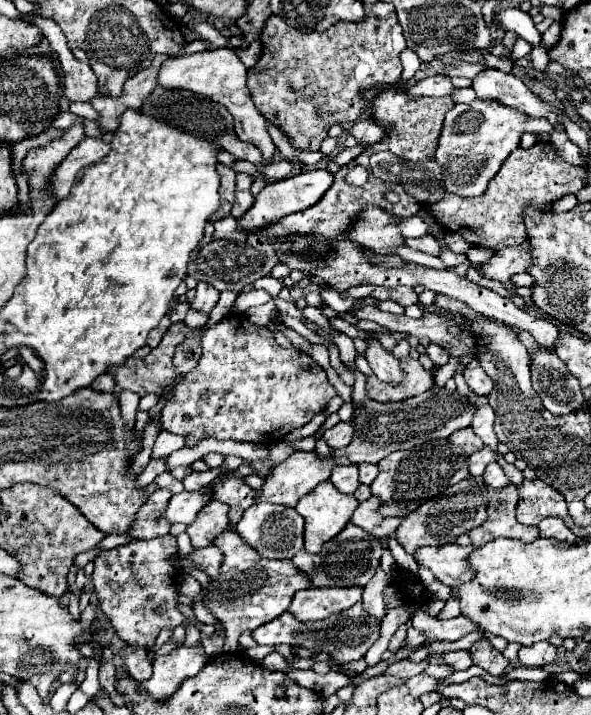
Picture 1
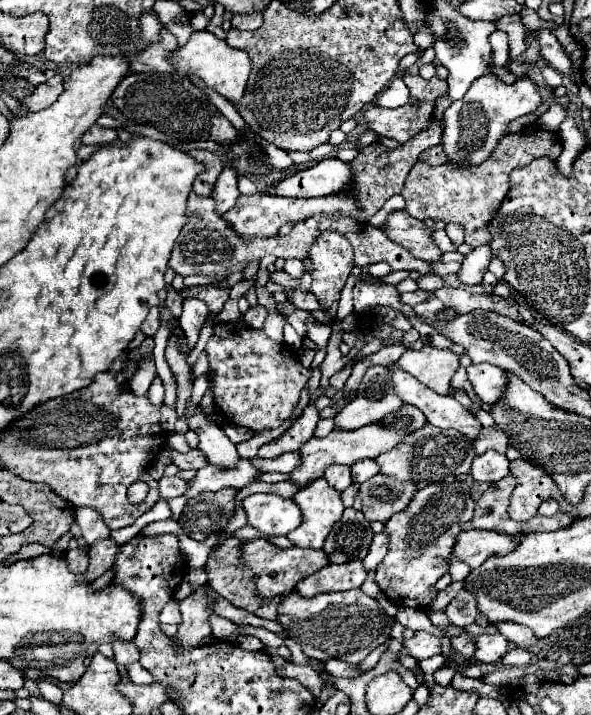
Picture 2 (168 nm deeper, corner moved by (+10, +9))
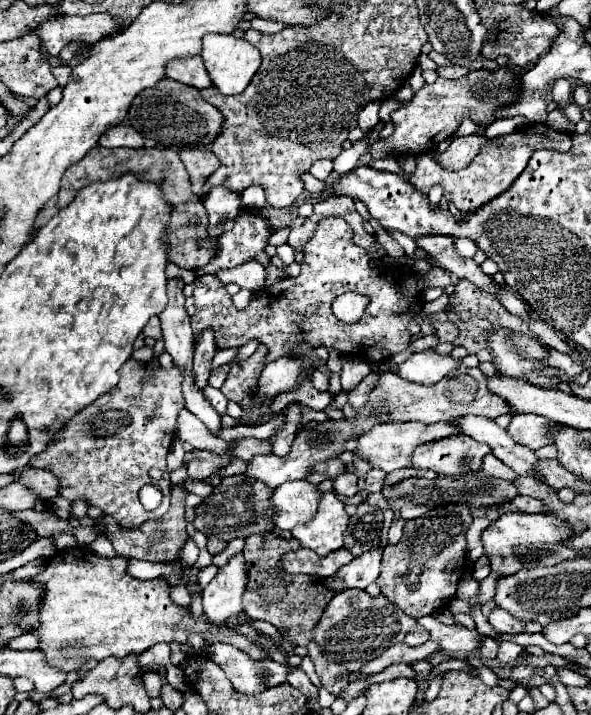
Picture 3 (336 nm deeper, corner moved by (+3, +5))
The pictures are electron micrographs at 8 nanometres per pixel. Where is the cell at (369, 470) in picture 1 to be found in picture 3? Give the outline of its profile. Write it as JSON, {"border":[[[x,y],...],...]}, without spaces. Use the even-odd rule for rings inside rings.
{"border":[[[369,470],[365,474],[365,490],[367,492],[379,492],[385,482],[385,472],[383,470]]]}

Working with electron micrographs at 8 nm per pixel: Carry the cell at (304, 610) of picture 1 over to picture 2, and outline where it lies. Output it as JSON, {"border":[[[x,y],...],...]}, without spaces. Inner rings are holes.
{"border":[[[350,560],[348,564],[328,564],[326,568],[310,574],[296,584],[300,596],[314,596],[318,592],[344,592],[360,588],[366,580],[362,560]]]}

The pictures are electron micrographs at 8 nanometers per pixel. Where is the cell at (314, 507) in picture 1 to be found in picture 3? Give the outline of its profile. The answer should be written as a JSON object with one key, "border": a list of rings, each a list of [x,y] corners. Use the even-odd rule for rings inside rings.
{"border":[[[325,492],[319,500],[315,520],[305,526],[295,526],[291,534],[301,542],[303,548],[313,550],[319,556],[327,556],[329,552],[343,546],[347,522],[349,516],[345,512],[345,504],[337,498],[335,492]]]}

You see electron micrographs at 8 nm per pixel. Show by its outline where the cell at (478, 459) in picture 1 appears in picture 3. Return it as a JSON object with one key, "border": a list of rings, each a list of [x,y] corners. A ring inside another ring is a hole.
{"border":[[[517,414],[517,416],[513,416],[513,420],[507,428],[507,434],[521,446],[525,446],[529,450],[537,450],[537,448],[551,444],[551,440],[545,436],[545,432],[551,426],[561,426],[561,424],[551,422],[537,414]]]}

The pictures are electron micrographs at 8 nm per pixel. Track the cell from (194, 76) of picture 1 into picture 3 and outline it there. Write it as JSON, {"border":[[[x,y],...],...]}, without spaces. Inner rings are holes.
{"border":[[[207,34],[207,36],[203,36],[201,58],[205,62],[205,68],[207,68],[207,74],[213,82],[213,86],[221,94],[243,92],[247,88],[247,84],[251,82],[253,74],[257,72],[259,64],[261,64],[261,54],[255,46],[251,46],[243,38],[235,38],[235,36],[227,36],[227,34]]]}

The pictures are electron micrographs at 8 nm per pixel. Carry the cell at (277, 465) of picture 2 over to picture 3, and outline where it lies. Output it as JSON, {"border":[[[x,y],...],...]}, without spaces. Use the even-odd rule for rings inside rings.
{"border":[[[333,458],[333,460],[327,460],[327,462],[319,462],[319,464],[315,464],[315,468],[313,468],[315,472],[319,472],[319,474],[323,474],[325,478],[335,478],[335,476],[339,476],[341,472],[345,472],[345,464],[343,464],[343,460],[339,460],[339,458]]]}

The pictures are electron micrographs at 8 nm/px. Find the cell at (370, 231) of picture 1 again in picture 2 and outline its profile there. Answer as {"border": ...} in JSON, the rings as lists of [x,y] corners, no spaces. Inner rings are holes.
{"border":[[[396,210],[386,220],[386,236],[392,242],[404,246],[412,256],[426,262],[438,262],[442,258],[432,234],[434,230],[428,230],[422,220],[412,218],[406,210]]]}

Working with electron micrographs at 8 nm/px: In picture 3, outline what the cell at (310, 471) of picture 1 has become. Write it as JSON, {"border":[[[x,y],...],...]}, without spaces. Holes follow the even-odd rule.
{"border":[[[407,422],[407,424],[377,424],[367,434],[359,436],[357,448],[353,450],[355,458],[363,458],[369,462],[371,468],[379,468],[383,472],[393,472],[397,468],[407,468],[411,464],[411,454],[417,446],[439,440],[445,436],[457,434],[457,428],[449,422],[435,422],[435,424],[419,424],[419,422]]]}

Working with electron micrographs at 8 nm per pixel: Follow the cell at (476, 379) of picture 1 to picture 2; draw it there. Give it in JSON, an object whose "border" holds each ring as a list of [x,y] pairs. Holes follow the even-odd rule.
{"border":[[[470,364],[468,380],[472,382],[478,398],[488,404],[496,404],[500,396],[504,396],[504,388],[508,384],[508,376],[504,374],[504,370],[492,364]]]}

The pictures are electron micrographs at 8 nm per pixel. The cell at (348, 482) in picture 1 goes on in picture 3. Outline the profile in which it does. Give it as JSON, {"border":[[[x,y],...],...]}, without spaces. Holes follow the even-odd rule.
{"border":[[[343,472],[333,480],[333,488],[337,494],[353,496],[357,494],[357,476],[353,472]]]}

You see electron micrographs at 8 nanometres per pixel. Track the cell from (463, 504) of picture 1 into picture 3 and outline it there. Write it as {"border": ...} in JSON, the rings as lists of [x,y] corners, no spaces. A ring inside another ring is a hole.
{"border":[[[445,504],[429,514],[407,520],[403,538],[383,550],[383,566],[377,578],[381,594],[407,616],[421,618],[447,606],[455,598],[455,586],[467,572],[467,528],[473,522],[467,504]]]}

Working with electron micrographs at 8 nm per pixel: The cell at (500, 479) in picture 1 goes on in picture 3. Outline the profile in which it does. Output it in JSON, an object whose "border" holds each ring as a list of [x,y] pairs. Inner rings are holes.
{"border":[[[493,454],[485,456],[485,460],[483,460],[483,472],[487,472],[493,478],[501,478],[501,480],[509,480],[509,482],[515,480],[515,472],[507,464],[503,464],[497,456],[493,456]]]}

